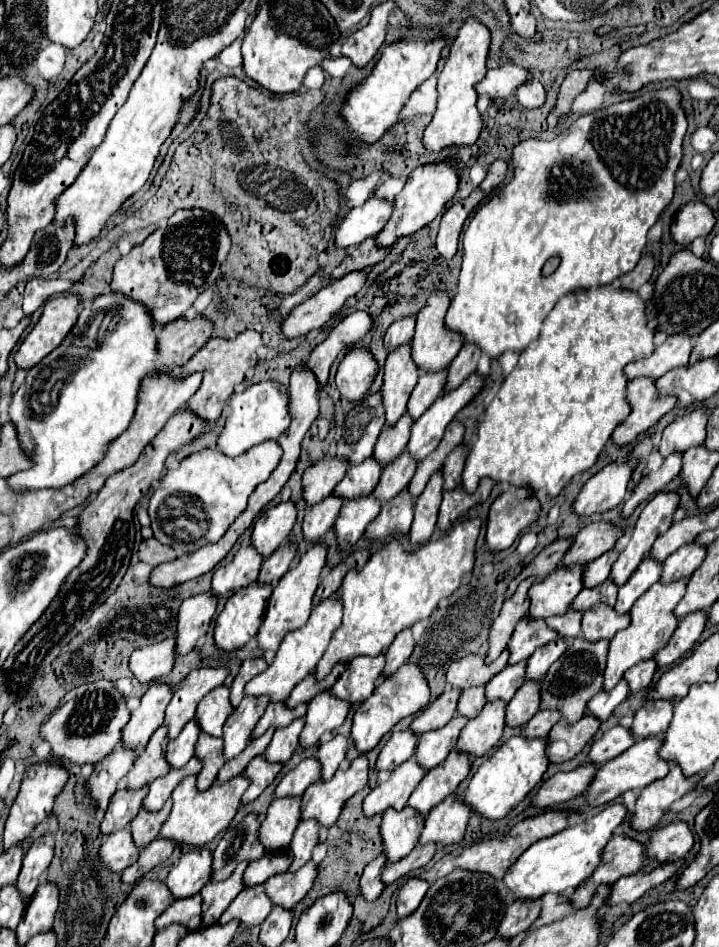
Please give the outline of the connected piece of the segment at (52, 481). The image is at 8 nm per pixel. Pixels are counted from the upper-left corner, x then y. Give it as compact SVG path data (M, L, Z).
M116 293L100 295L92 301L90 307L82 309L76 327L68 337L56 347L44 361L34 365L26 381L12 395L12 403L8 407L12 425L16 427L18 441L22 453L32 461L32 467L26 471L18 471L6 479L12 491L36 491L36 489L60 489L64 485L74 483L78 477L88 473L94 465L98 465L108 445L124 433L124 429L132 421L132 413L136 409L136 397L140 381L150 373L156 359L156 331L152 327L152 317L142 305L134 301L126 301Z

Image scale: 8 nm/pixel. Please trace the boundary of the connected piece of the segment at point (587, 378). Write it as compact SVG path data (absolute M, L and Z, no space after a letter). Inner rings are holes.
M598 285L598 287L592 287L592 289L576 289L568 295L564 295L558 305L550 311L550 315L544 319L542 323L542 331L540 335L520 353L520 359L518 359L518 365L514 367L514 371L506 377L504 385L500 387L500 391L496 393L494 401L486 407L486 419L484 423L478 425L478 439L474 441L474 445L470 447L470 455L466 459L466 467L464 467L464 473L462 473L462 489L472 493L476 487L478 487L478 481L482 477L492 477L494 481L506 481L510 485L526 485L526 487L532 487L534 491L540 491L540 489L546 489L546 493L550 497L556 497L566 485L568 481L580 473L580 471L586 471L590 469L600 451L604 449L608 437L612 435L612 431L616 429L616 425L620 421L624 421L630 413L630 403L626 399L626 385L628 385L628 379L624 375L624 367L630 363L630 361L636 361L648 353L652 353L654 349L654 331L648 329L648 317L646 317L646 305L644 301L640 299L640 295L636 291L628 291L628 289L622 289L622 287L614 287L614 285Z

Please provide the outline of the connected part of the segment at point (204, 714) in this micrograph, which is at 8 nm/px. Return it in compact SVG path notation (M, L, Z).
M220 685L220 687L212 689L212 693L208 693L200 701L198 711L196 711L196 719L198 719L204 733L208 733L212 737L222 737L222 725L230 717L230 713L234 711L228 695L230 695L230 687Z

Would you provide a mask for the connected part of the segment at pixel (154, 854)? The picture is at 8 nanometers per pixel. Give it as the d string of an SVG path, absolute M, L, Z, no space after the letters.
M164 837L154 839L152 843L148 843L148 845L142 849L138 861L136 861L134 865L130 865L130 867L122 873L122 881L124 881L124 883L136 883L144 873L148 873L152 867L160 865L166 857L170 857L172 851L174 851L174 847L176 847L176 841L168 841L168 839L164 839Z

